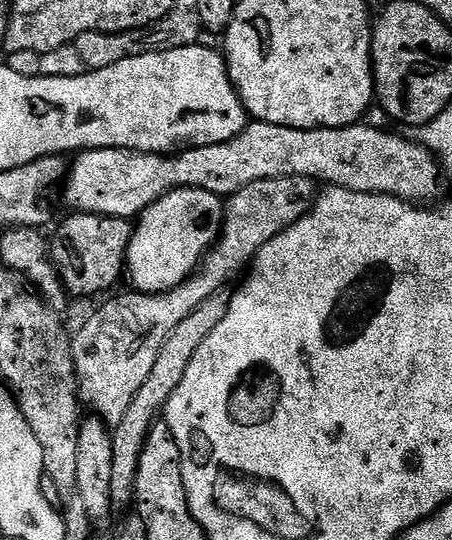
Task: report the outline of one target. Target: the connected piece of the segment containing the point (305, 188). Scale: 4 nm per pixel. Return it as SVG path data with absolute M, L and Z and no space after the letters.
M298 174L255 180L239 188L239 192L228 195L224 203L225 218L221 221L221 235L202 258L199 272L161 294L132 292L103 303L78 328L77 334L75 330L71 338L77 393L82 403L88 409L90 406L93 409L90 411L106 426L117 426L127 413L127 408L131 408L135 392L143 388L167 336L171 336L177 325L187 320L187 316L191 316L191 312L195 312L195 308L199 308L207 296L226 289L230 285L228 282L236 283L246 273L263 244L279 236L279 232L291 228L291 224L309 213L318 193L319 186L314 179Z

